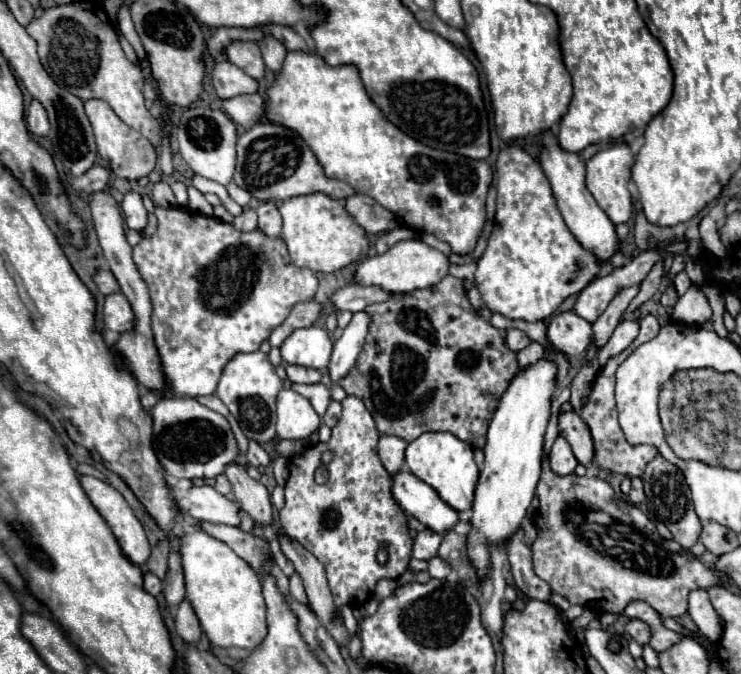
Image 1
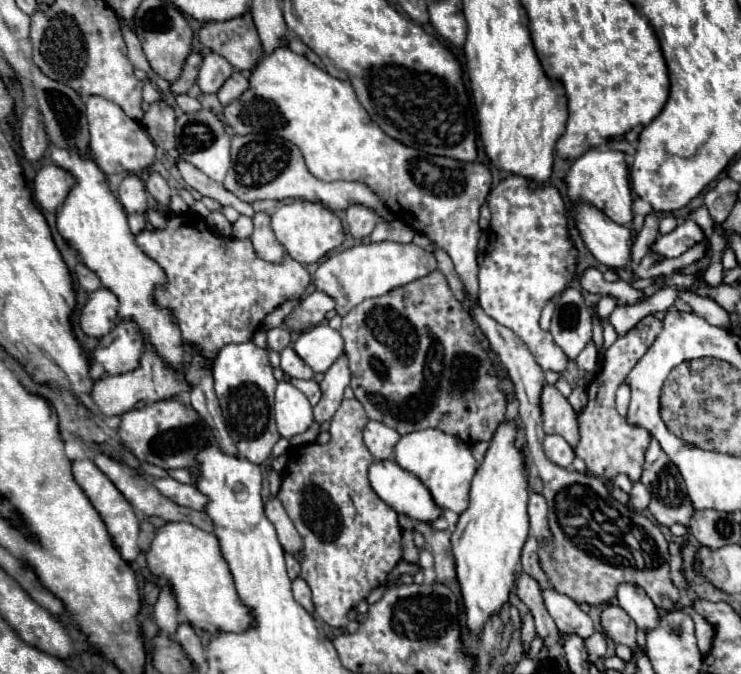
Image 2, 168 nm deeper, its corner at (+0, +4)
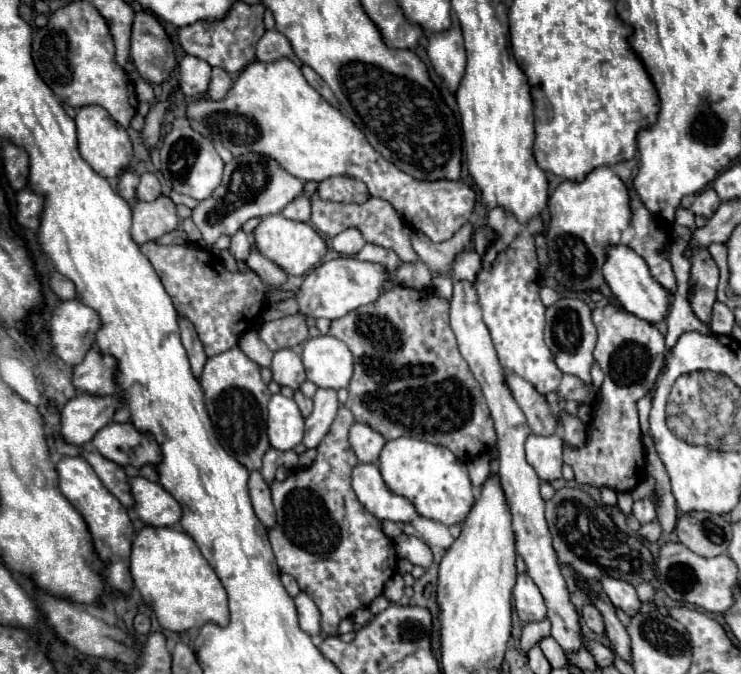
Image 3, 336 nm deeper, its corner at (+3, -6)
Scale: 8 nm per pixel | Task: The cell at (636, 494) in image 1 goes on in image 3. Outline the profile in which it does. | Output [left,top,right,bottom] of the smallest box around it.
[632,499,656,523]

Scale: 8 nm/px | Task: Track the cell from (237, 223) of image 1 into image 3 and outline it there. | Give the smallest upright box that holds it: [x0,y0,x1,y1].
[230,231,250,261]

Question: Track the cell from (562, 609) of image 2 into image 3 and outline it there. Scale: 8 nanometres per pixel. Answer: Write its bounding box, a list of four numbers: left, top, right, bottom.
[512,573,546,623]

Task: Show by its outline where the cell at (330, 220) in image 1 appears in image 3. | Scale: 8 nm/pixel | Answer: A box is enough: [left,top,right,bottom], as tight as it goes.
[254,215,326,275]

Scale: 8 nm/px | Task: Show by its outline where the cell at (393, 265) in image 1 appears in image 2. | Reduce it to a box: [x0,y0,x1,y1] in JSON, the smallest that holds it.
[313,243,437,317]

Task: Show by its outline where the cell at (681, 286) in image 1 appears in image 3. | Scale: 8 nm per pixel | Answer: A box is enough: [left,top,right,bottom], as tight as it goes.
[690,187,720,217]

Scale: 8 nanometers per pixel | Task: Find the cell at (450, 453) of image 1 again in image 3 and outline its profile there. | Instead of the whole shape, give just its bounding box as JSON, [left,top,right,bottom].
[378,437,474,525]

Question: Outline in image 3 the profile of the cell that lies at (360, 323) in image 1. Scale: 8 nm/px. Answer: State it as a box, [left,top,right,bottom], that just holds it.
[304,389,338,449]

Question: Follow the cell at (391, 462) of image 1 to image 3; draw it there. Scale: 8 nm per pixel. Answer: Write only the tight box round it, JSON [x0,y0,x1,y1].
[348,423,386,463]

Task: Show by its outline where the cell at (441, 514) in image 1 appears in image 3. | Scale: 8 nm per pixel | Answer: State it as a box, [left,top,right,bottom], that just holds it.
[352,463,418,523]

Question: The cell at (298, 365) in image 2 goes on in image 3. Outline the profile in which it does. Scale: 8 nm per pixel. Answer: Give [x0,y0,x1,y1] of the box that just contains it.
[272,349,306,389]

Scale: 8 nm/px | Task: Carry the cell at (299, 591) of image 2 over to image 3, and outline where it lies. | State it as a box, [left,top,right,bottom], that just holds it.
[294,593,320,635]

